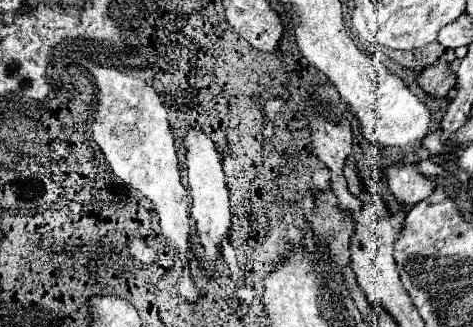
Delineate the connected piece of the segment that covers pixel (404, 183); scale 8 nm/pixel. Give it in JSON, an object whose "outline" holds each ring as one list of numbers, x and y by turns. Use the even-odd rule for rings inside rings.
{"outline":[[403,165,399,167,397,173,391,173,389,185,391,185,391,191,397,191,397,199,401,199,401,203,409,207,419,203,423,197,431,195,435,187,435,183,423,177,415,169,415,165]]}

